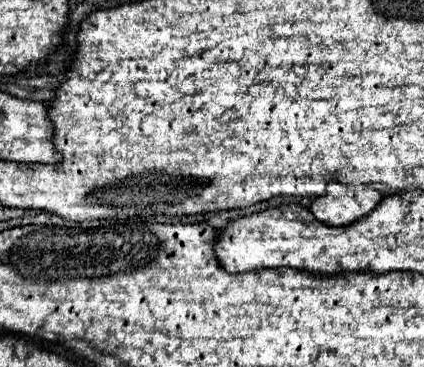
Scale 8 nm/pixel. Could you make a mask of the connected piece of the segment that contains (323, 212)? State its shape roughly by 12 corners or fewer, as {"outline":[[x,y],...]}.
{"outline":[[330,181],[312,213],[326,225],[348,225],[382,195],[372,185]]}

